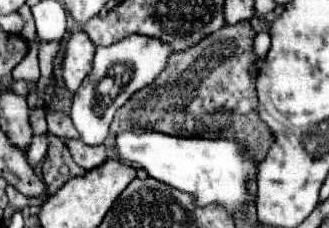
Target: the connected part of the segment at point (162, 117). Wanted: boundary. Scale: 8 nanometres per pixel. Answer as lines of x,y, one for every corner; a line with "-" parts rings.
241,21
235,25
225,25
221,35
223,37
207,37
197,45
189,47
187,51
183,51
181,55
183,69
165,69
151,85
139,89
121,109
117,109
115,119
111,123
111,135
119,135
123,131
137,131
137,133
159,131
177,137
205,137
205,139
229,137
247,143
253,149
253,159
263,161
273,143
273,135
257,113
257,91
255,91
257,71
253,67
255,31
249,21

